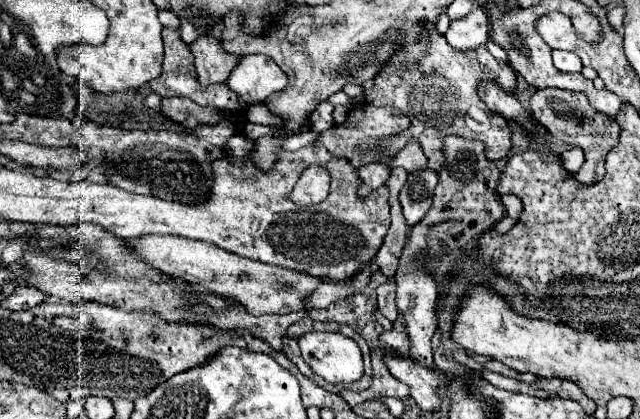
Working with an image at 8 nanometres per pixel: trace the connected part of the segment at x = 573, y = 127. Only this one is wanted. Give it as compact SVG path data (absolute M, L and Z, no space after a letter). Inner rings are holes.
M541 89L541 91L535 91L535 95L531 97L531 109L533 109L533 117L555 139L561 139L563 143L581 147L585 151L585 163L581 165L579 173L575 173L577 181L583 181L585 185L589 185L589 183L599 181L605 175L605 157L617 145L619 125L605 113L595 111L587 95L563 91L563 89Z

